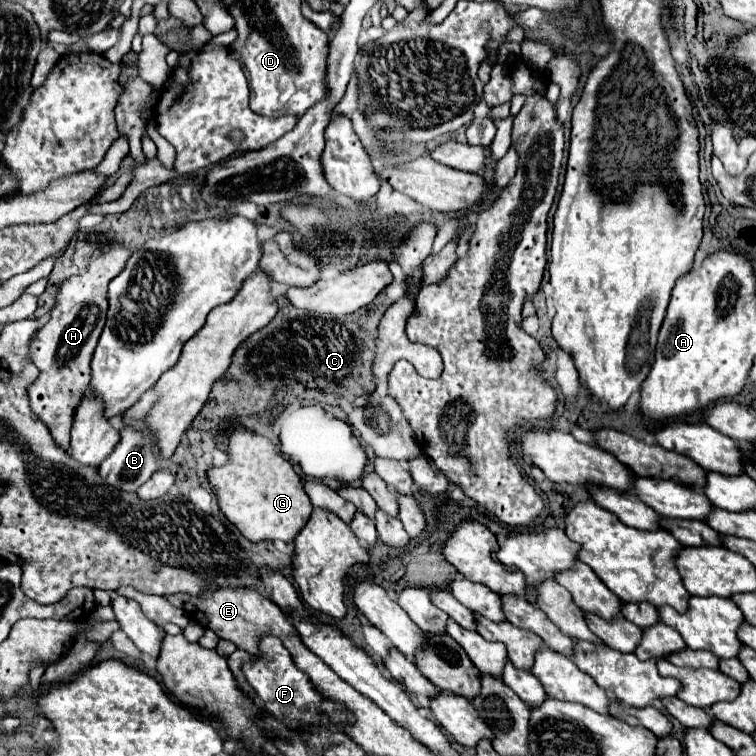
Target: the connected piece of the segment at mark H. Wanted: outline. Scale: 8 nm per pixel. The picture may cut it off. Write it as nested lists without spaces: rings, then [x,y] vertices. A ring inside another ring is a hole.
[[[115,247],[93,259],[85,273],[65,279],[59,289],[51,319],[37,331],[37,335],[31,341],[29,355],[41,371],[37,381],[27,389],[31,409],[39,415],[41,421],[47,423],[53,439],[63,449],[69,449],[69,429],[73,421],[73,411],[81,401],[81,395],[85,393],[85,387],[91,379],[89,363],[101,329],[105,325],[107,285],[113,277],[119,275],[119,271],[123,271],[129,255],[131,253],[127,249]]]

